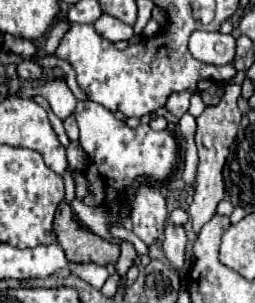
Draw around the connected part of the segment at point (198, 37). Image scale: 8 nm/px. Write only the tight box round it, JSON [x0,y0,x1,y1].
[190,30,236,64]

